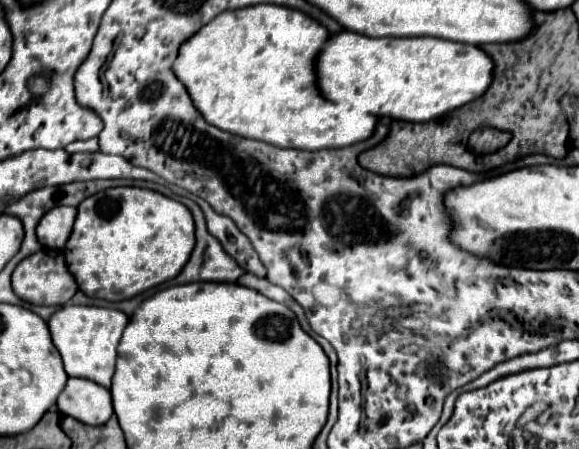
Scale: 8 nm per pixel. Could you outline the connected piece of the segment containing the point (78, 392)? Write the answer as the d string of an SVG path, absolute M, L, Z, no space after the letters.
M79 378L67 380L57 398L57 408L63 414L89 426L101 426L113 414L109 390L99 384L91 384L91 380Z

